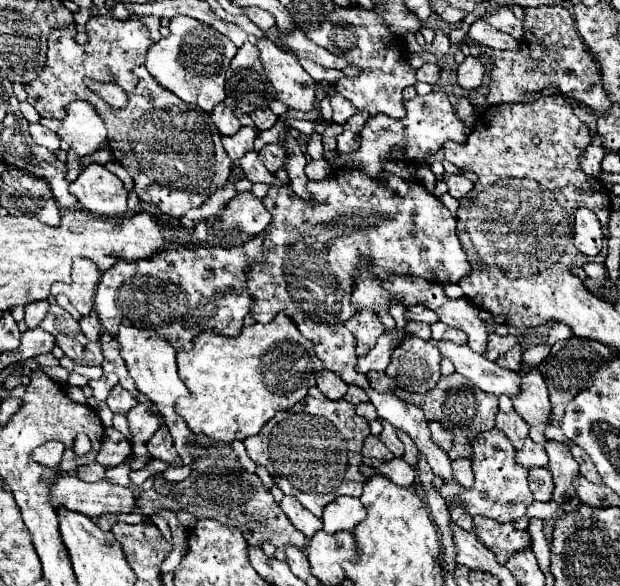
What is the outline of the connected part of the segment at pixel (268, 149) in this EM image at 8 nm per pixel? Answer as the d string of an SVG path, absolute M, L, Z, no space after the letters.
M264 145L260 149L260 157L270 173L276 173L280 167L284 167L284 159L286 159L280 145Z

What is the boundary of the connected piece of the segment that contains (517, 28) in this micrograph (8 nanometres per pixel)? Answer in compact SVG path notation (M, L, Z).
M500 7L500 9L494 9L494 13L488 13L486 21L498 29L498 31L504 31L508 35L512 35L514 39L520 39L524 29L522 29L522 21L514 17L512 9L510 7Z

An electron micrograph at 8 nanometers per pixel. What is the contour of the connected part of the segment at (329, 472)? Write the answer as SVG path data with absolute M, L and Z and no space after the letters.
M312 387L308 395L292 405L288 411L276 413L258 435L246 437L244 445L248 457L266 467L274 483L284 495L296 497L310 513L322 517L324 505L334 497L350 495L360 497L364 477L358 471L362 463L362 443L368 437L368 421L354 413L354 405L340 399L326 399L318 387Z

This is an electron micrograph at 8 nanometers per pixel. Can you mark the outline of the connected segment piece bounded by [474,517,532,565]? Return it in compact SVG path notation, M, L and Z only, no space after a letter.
M474 517L474 525L474 533L486 547L494 549L500 565L506 565L514 553L532 545L530 533L526 529L516 529L514 523L498 523L488 517Z

